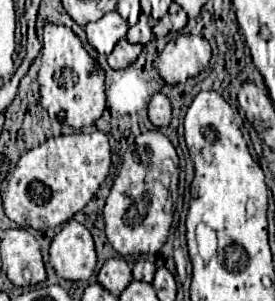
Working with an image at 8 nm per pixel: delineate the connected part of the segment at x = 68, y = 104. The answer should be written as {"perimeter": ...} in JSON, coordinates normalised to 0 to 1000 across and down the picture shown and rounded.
{"perimeter":[[[160,83],[153,110],[153,216],[138,243],[145,269],[145,342],[189,382],[233,375],[233,402],[269,422],[327,422],[378,375],[378,236],[298,156],[298,136],[233,83]]]}

